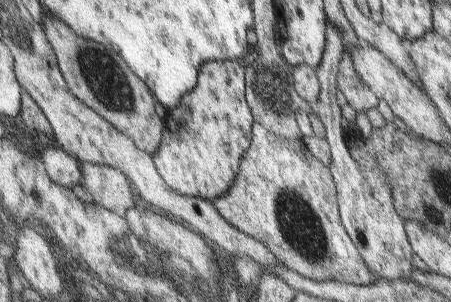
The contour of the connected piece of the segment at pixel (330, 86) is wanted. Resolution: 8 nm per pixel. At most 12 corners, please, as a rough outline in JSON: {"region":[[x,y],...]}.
{"region":[[328,22],[313,108],[341,217],[379,280],[411,278],[405,220],[378,169],[346,146],[342,33]]}

